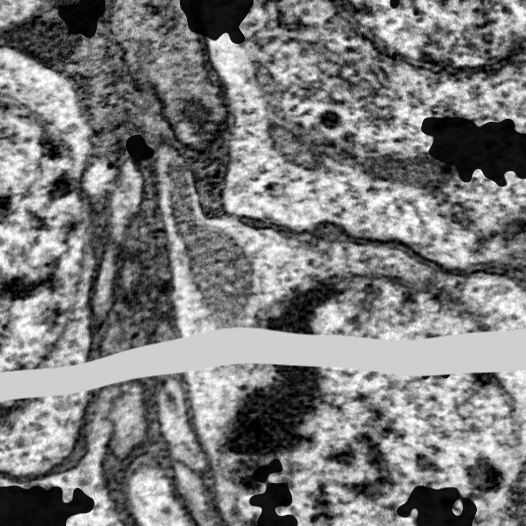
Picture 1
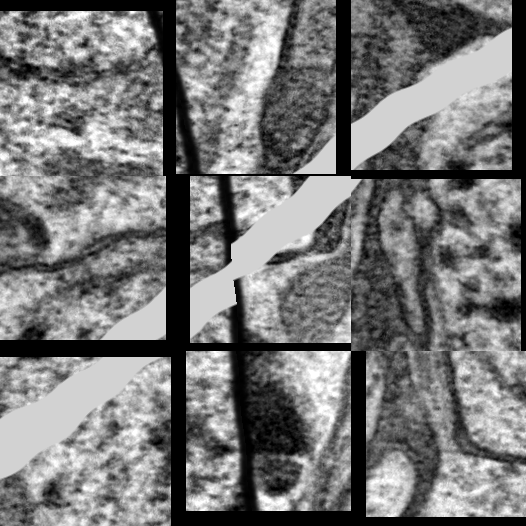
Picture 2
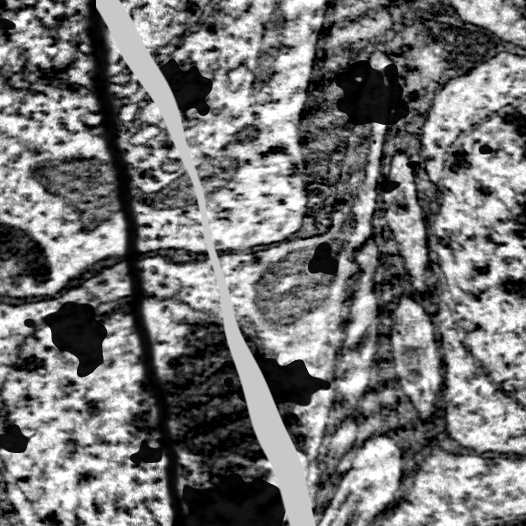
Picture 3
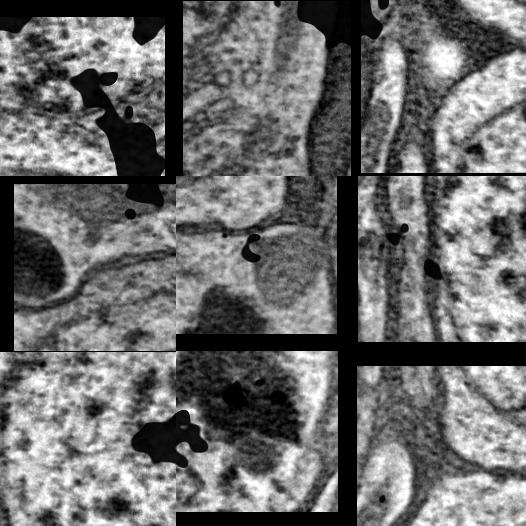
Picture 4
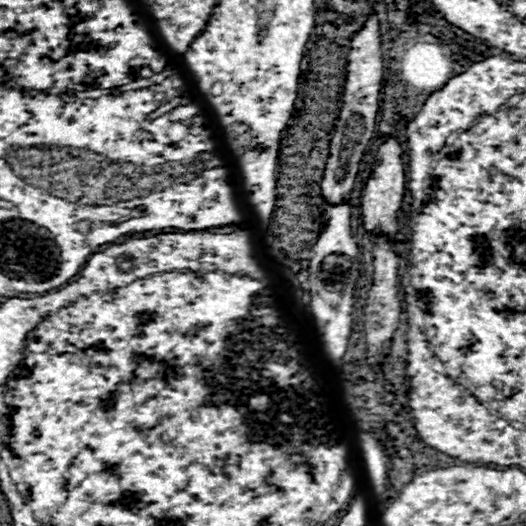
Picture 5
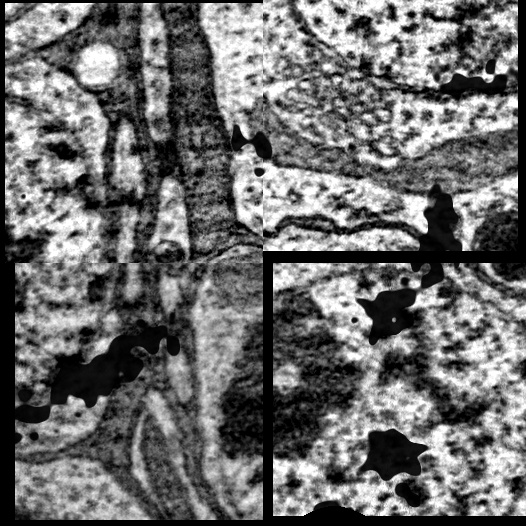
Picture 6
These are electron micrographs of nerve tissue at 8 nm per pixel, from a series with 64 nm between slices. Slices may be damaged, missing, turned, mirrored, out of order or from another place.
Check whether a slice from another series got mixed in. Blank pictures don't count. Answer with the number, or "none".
none

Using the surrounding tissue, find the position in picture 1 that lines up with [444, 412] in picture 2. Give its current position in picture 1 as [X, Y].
[96, 423]

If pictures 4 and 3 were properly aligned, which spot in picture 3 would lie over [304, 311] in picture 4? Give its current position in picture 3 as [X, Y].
[308, 329]

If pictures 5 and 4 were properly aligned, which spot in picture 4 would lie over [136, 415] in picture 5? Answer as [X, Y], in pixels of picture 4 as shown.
[119, 424]

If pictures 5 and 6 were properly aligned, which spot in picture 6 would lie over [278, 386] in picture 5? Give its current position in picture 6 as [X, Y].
[289, 392]

